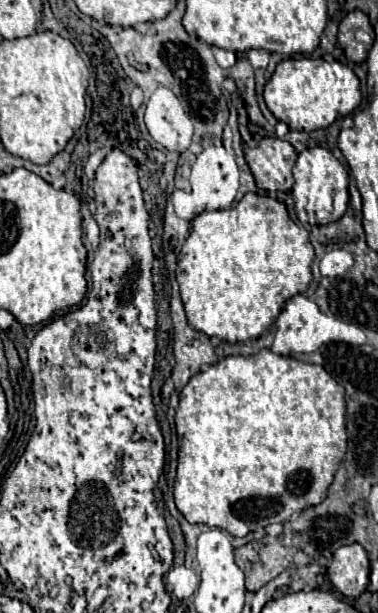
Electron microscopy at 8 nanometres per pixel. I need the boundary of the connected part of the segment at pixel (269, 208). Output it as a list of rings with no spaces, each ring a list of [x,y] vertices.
[[[246,193],[242,201],[230,209],[200,213],[192,221],[192,231],[180,251],[176,267],[176,279],[180,283],[190,327],[228,343],[244,343],[260,337],[260,333],[276,321],[284,303],[308,289],[312,281],[312,261],[314,247],[308,231],[302,225],[296,225],[288,215],[286,205],[276,199]]]

